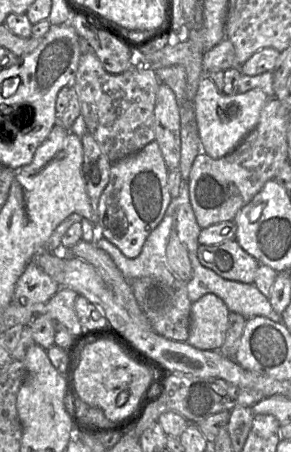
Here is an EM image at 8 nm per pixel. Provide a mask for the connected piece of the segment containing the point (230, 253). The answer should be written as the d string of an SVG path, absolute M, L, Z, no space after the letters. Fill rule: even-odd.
M235 239L217 245L199 245L197 257L202 266L220 277L245 284L254 282L260 264Z

